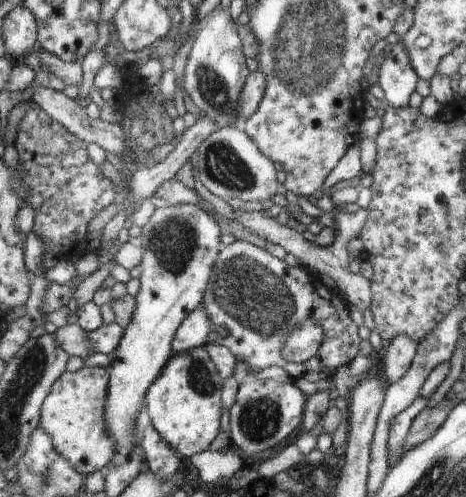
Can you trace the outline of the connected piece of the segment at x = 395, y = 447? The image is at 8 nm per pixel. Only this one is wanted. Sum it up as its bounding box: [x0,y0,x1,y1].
[388,395,432,470]

